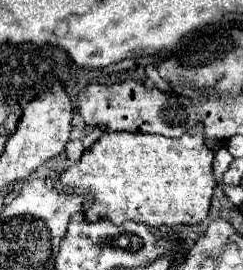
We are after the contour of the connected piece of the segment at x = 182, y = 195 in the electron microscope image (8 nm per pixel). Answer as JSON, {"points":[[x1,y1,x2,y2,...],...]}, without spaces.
{"points":[[192,131,182,137,168,139,160,135,144,133,104,133,84,155,60,175,60,183,80,195,92,195,92,205,86,211,86,221,108,219,114,225,122,225,126,219,146,223,148,227,172,227,172,225,198,225,204,221,210,209,210,199,216,187,212,173,214,151,206,147,204,133]]}

